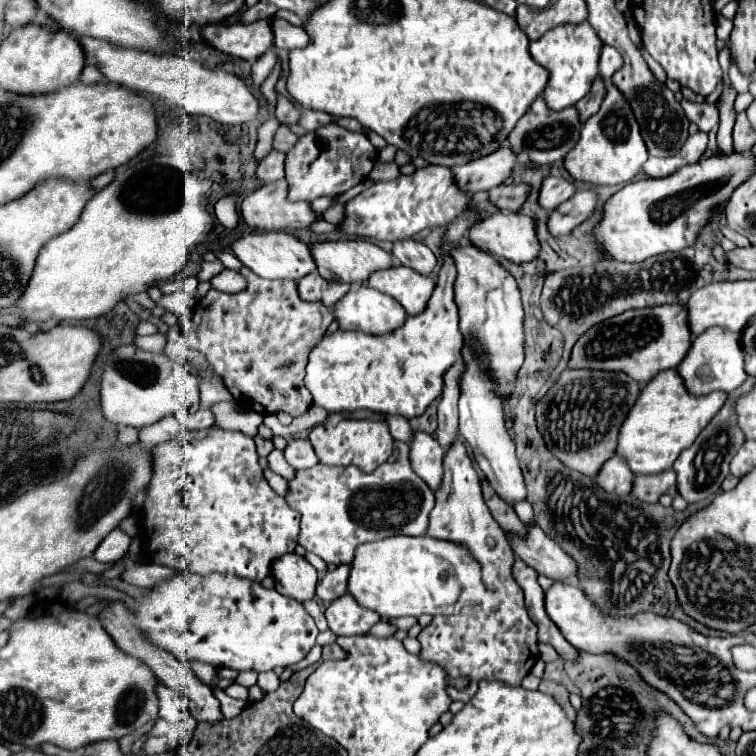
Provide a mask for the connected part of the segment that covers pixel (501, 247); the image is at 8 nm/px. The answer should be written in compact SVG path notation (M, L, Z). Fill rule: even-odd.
M495 213L491 217L485 217L469 229L467 239L473 247L479 247L481 251L487 251L499 259L507 259L511 263L533 261L539 253L539 241L535 237L535 221L519 213L509 213L509 215Z

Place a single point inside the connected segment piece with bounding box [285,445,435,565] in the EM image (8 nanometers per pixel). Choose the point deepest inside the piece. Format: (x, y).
(341, 507)

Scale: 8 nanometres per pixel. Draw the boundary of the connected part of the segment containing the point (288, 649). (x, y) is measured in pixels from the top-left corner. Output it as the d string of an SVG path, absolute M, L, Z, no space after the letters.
M181 571L175 579L153 587L147 597L137 601L137 619L143 635L161 649L171 651L185 665L189 665L191 661L205 661L215 667L225 665L239 671L255 669L259 673L275 667L287 667L299 663L311 651L319 633L313 617L303 609L299 601L285 597L275 589L265 589L261 583L239 579L235 575L209 573L203 577L197 573Z

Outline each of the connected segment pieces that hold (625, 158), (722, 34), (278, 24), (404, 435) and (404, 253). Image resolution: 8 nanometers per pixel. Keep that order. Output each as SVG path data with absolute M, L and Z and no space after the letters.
M607 83L607 97L601 109L585 121L579 143L565 155L565 171L575 181L589 185L625 185L641 171L645 161L647 147L641 139L631 107L625 97L613 87L613 83Z
M717 15L717 37L719 37L721 41L727 41L727 39L729 39L731 29L733 29L733 21L725 19L723 15Z
M281 17L273 19L273 33L275 33L275 47L279 49L293 51L293 49L305 47L305 43L309 41L303 27L295 27Z
M387 415L387 425L391 429L391 435L397 439L397 441L403 441L405 445L409 445L413 441L413 431L409 427L409 421L403 419L403 417L391 417Z
M399 241L393 245L393 257L405 265L411 267L413 271L419 271L421 275L429 275L433 271L433 267L437 265L435 255L431 253L431 249L427 249L423 243L417 241Z

